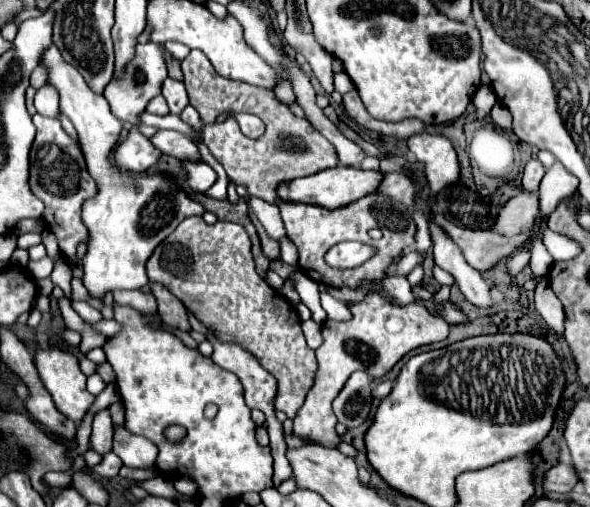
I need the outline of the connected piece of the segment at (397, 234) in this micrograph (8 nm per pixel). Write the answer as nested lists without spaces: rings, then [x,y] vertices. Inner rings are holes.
[[[372,195],[372,197],[362,197],[362,201],[354,201],[350,205],[338,207],[338,209],[324,209],[320,205],[306,205],[306,203],[292,203],[292,201],[280,201],[280,215],[284,221],[286,235],[290,241],[298,247],[300,253],[300,269],[312,277],[318,283],[326,283],[330,287],[348,287],[356,289],[362,283],[370,283],[374,291],[382,289],[382,281],[390,275],[394,275],[392,263],[396,257],[402,255],[402,251],[410,245],[414,245],[414,235],[416,235],[416,223],[412,219],[412,211],[406,209],[404,203],[394,201],[386,195]],[[380,227],[384,231],[382,243],[376,243],[368,231]],[[340,241],[362,241],[378,249],[378,253],[366,261],[364,265],[356,269],[332,269],[324,261],[324,253],[334,247]]]

